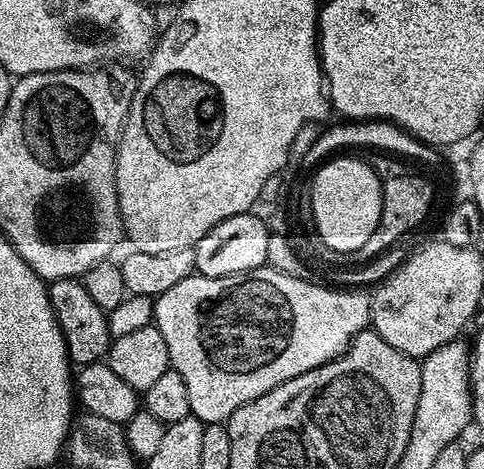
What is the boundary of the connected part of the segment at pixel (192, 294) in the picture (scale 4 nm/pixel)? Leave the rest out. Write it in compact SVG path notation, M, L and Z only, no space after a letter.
M266 266L264 268L256 268L250 272L231 274L223 278L211 278L210 276L194 274L183 278L183 282L178 282L176 286L171 286L171 290L167 290L162 296L154 299L153 324L159 330L159 334L163 334L163 342L167 342L167 354L169 355L172 371L177 372L179 378L183 378L184 384L187 385L187 399L191 402L190 413L196 416L202 424L219 424L228 421L229 416L235 414L235 410L239 410L239 406L243 406L247 402L267 394L267 390L279 386L299 374L307 374L307 370L318 368L327 362L337 359L338 356L342 356L349 349L349 343L360 332L364 332L370 327L370 297L366 293L364 296L363 293L359 292L361 290L342 290L337 286L326 286L327 288L324 288L321 284L313 283L312 279L300 280L299 278L291 278L287 274L279 274L279 270Z

